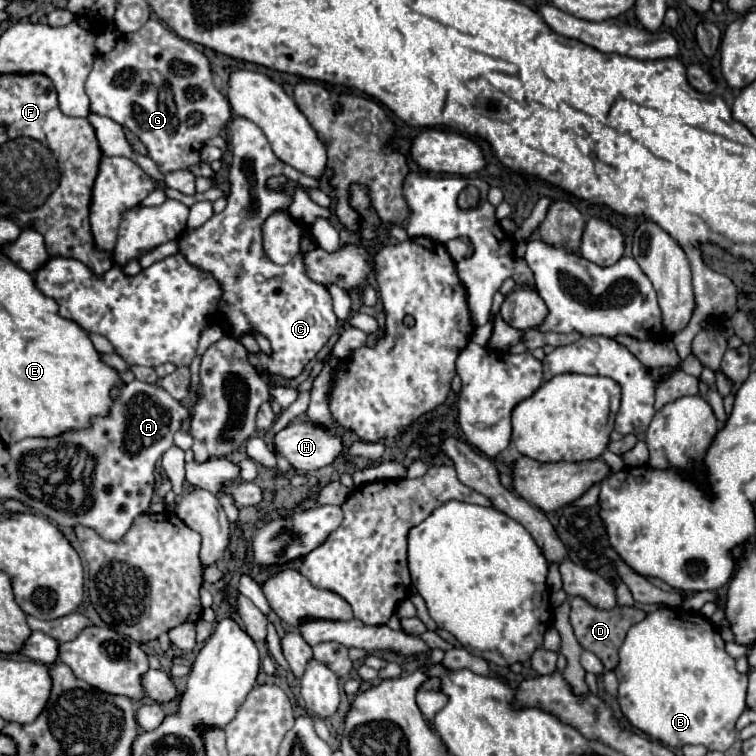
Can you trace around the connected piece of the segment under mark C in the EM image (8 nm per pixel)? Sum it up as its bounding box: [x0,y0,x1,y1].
[179,116,337,378]

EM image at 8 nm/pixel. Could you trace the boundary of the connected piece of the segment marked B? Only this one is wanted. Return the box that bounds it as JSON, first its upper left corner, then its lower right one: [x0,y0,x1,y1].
[619,608,745,752]

